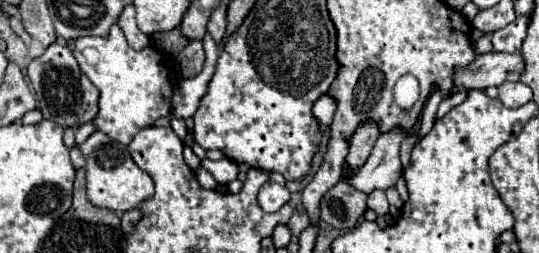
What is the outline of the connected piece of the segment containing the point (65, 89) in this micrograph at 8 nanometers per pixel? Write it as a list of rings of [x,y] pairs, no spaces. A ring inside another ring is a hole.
[[[51,44],[41,58],[35,58],[29,64],[29,80],[35,90],[37,108],[43,112],[43,118],[53,120],[61,126],[81,126],[91,122],[97,114],[99,90],[91,84],[91,80],[81,72],[73,52],[67,46]]]

